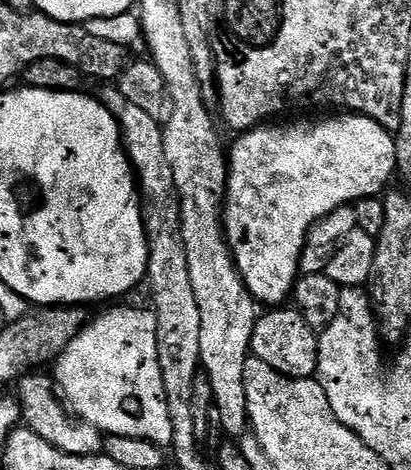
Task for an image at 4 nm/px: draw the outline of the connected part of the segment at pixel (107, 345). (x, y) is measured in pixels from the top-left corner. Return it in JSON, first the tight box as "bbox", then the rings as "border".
{"bbox":[53,308,173,446],"border":[[[115,308],[112,312],[107,312],[104,316],[92,319],[81,330],[81,334],[77,334],[77,338],[73,338],[73,342],[69,342],[69,346],[60,354],[58,360],[54,361],[53,379],[62,395],[65,397],[66,403],[69,405],[70,411],[74,413],[79,420],[89,422],[98,432],[107,436],[128,436],[129,438],[141,438],[148,440],[160,446],[170,445],[173,438],[173,422],[169,422],[169,406],[165,402],[165,390],[161,382],[161,366],[157,362],[157,318],[154,311],[143,308]]]}

